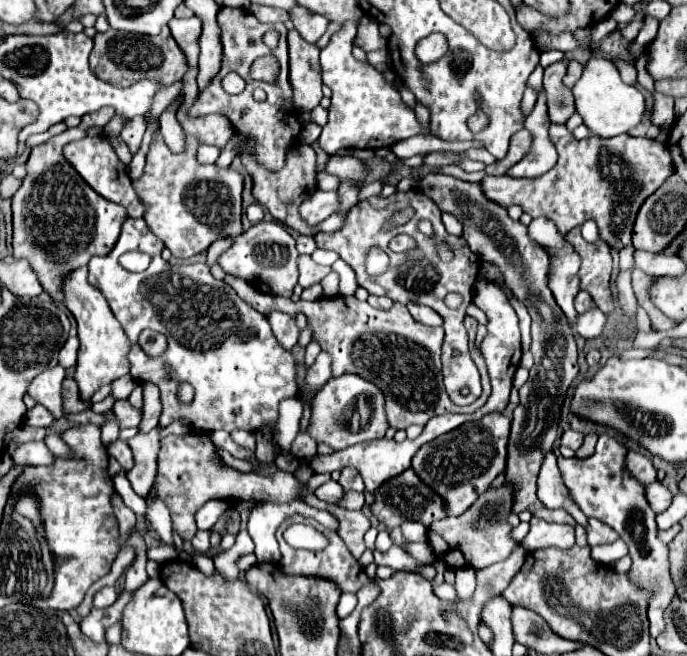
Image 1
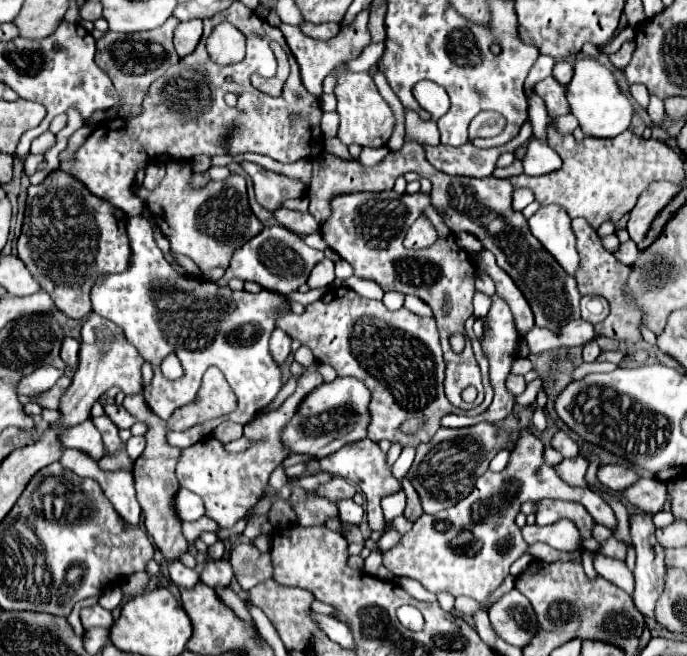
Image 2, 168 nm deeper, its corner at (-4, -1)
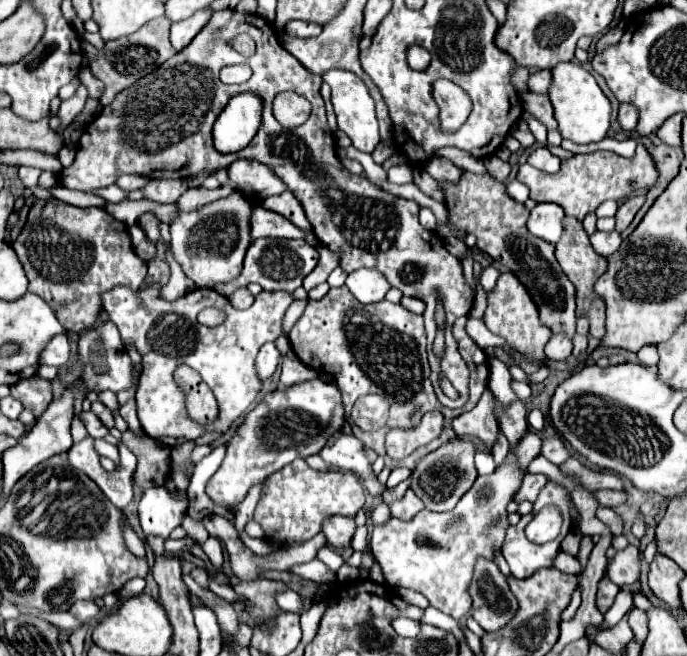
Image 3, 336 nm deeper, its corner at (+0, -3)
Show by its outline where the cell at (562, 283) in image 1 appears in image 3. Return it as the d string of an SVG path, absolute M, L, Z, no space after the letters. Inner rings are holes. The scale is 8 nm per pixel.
M541 202L531 210L531 216L527 220L527 228L531 234L557 244L559 234L563 232L561 220L563 220L563 208L553 202Z

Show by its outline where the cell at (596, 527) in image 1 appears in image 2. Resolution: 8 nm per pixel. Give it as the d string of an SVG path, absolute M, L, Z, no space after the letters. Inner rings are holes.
M615 536L607 538L603 544L601 544L601 550L599 550L603 556L609 556L609 558L617 558L617 560L625 560L625 552L627 552L627 546L617 540Z

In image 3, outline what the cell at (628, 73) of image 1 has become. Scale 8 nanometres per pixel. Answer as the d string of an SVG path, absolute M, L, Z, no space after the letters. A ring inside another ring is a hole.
M621 103L619 106L619 114L617 114L617 122L621 124L624 131L631 132L637 126L638 110L633 104Z

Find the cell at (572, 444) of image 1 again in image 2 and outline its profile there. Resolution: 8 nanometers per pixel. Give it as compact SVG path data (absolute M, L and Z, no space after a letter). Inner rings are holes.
M557 432L557 434L553 436L553 440L551 440L551 446L553 446L557 452L561 452L563 458L573 458L573 456L579 454L577 442L575 442L571 436L567 436L565 432Z

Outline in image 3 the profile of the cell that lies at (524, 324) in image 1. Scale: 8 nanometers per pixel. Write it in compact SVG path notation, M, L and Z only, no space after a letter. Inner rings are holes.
M555 334L545 346L545 356L549 360L567 360L571 356L571 350L573 350L571 338L565 334Z

